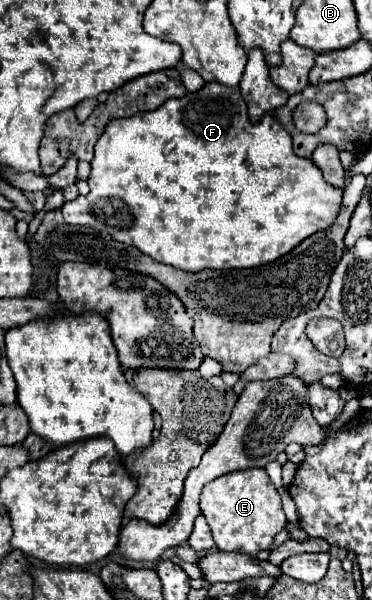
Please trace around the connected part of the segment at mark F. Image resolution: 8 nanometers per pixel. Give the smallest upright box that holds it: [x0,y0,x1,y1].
[60,82,342,272]

